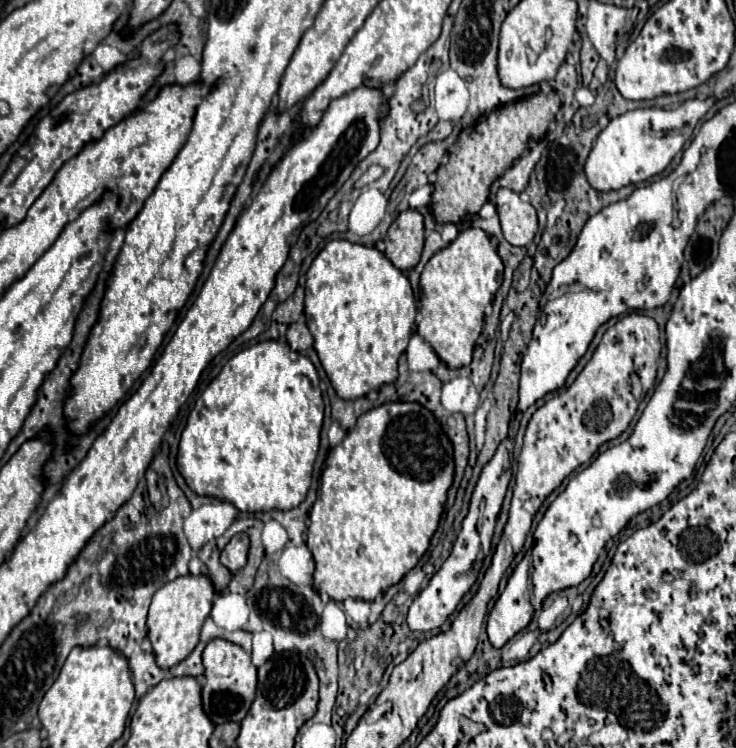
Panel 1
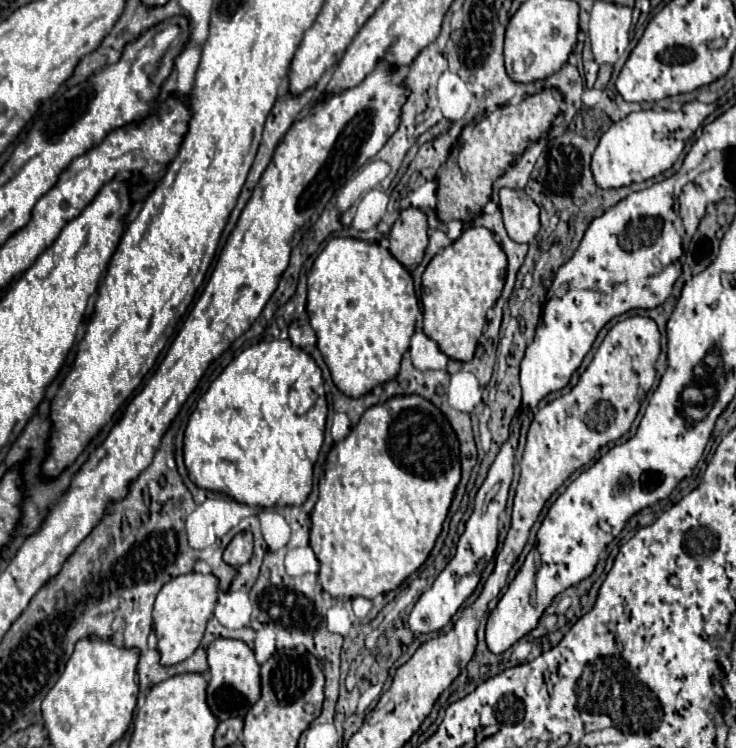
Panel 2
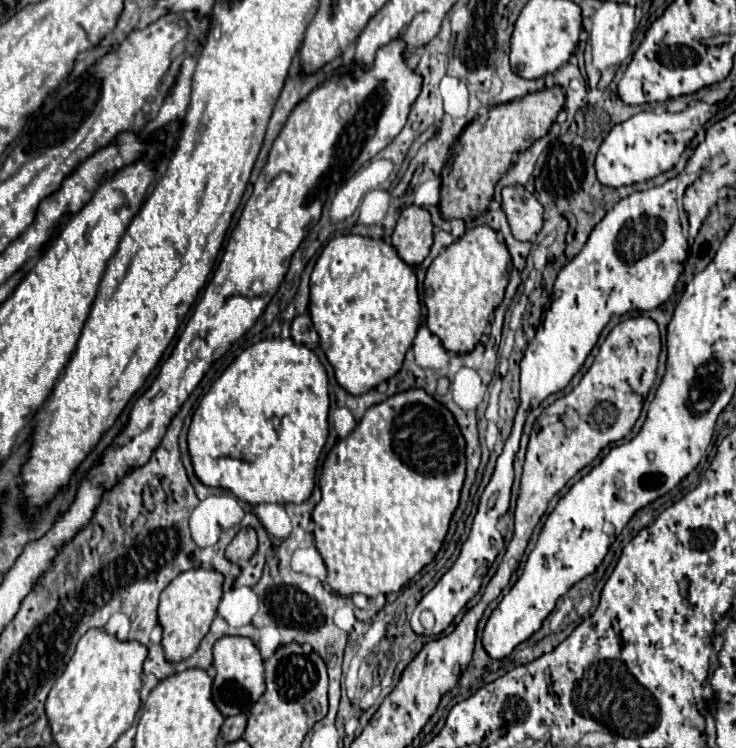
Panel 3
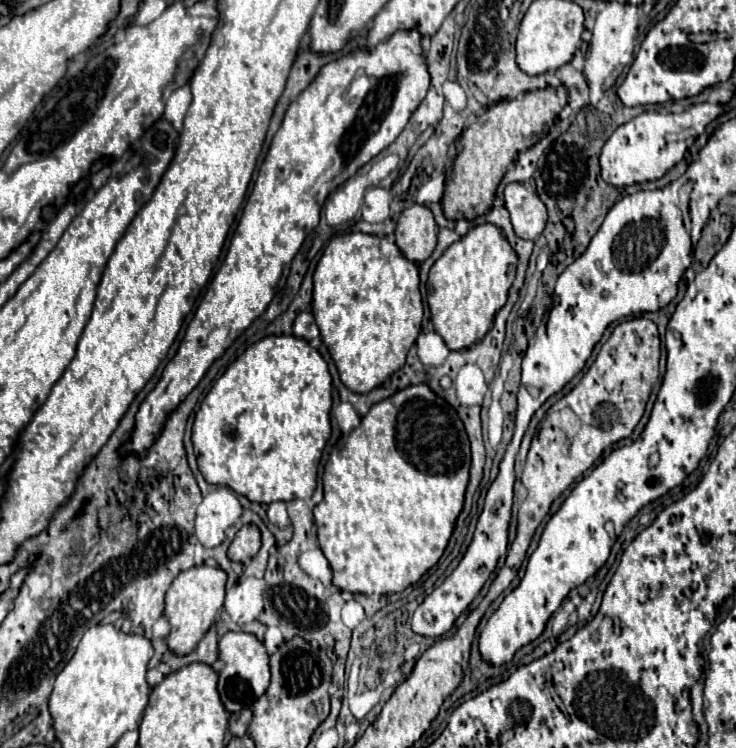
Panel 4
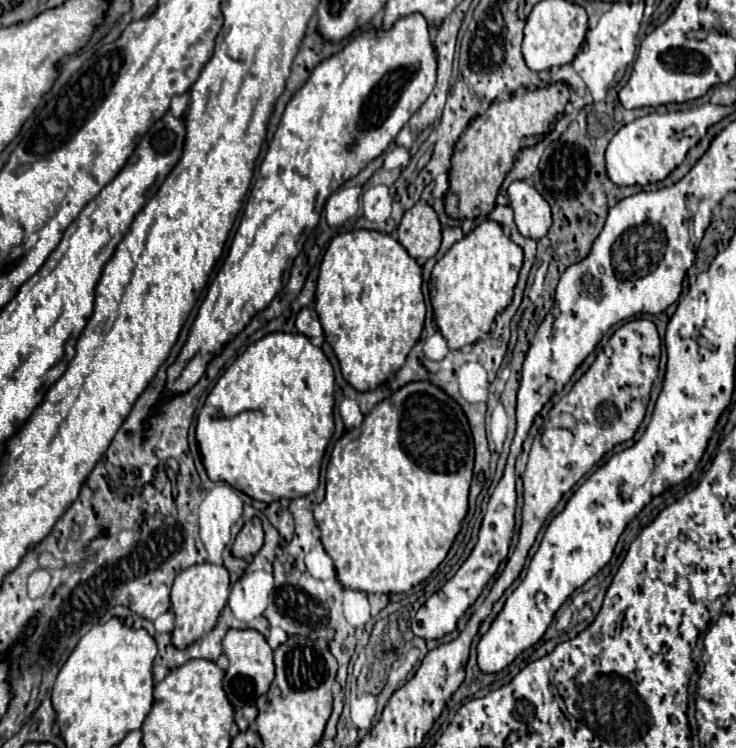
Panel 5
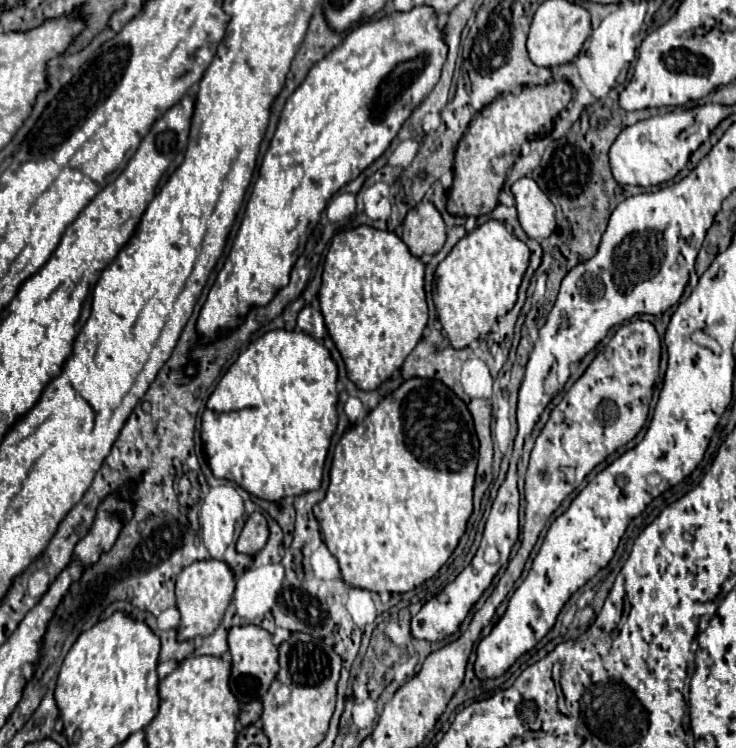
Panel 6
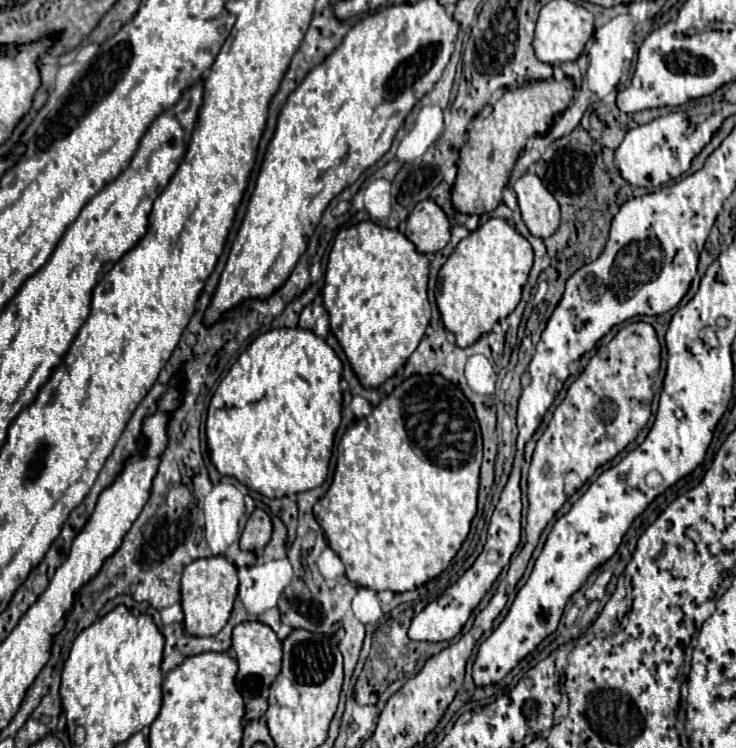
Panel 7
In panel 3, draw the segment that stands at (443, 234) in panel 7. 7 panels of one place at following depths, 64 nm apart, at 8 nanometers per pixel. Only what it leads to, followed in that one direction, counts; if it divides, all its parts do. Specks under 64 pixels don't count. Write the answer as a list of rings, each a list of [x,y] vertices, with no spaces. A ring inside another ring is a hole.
[[[408,206],[400,212],[398,224],[392,234],[392,246],[396,254],[412,268],[416,268],[430,252],[432,246],[432,222],[428,210],[420,206]]]

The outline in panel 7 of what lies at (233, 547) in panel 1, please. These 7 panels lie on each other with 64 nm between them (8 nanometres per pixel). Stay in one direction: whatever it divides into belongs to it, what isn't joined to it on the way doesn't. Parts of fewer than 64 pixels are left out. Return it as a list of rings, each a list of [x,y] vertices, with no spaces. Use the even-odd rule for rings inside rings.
[[[256,508],[250,514],[250,518],[246,522],[246,528],[244,528],[242,536],[240,536],[240,550],[260,554],[264,550],[264,546],[270,542],[270,536],[272,536],[270,516],[266,514],[266,510]]]

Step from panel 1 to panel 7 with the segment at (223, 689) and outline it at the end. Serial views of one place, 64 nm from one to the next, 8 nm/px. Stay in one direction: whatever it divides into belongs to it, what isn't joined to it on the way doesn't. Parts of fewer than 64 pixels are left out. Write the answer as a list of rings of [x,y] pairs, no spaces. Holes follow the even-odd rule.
[[[242,622],[232,630],[232,648],[236,652],[238,672],[236,672],[236,688],[242,694],[244,702],[262,696],[268,696],[268,688],[274,678],[280,674],[280,660],[282,660],[282,644],[272,628],[260,622]]]

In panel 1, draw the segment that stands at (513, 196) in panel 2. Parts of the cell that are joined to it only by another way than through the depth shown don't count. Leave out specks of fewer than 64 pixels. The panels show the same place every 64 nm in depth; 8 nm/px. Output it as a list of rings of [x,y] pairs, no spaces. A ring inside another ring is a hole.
[[[500,188],[496,194],[496,210],[506,242],[512,246],[526,246],[532,242],[538,220],[530,202],[522,200],[516,192],[508,192],[508,188]]]

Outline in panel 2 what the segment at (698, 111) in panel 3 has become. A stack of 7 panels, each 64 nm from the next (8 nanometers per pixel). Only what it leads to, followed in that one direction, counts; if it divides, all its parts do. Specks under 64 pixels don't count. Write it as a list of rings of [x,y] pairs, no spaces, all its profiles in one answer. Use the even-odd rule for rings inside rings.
[[[694,100],[694,102],[686,102],[676,112],[640,110],[640,112],[632,112],[626,118],[614,122],[602,134],[592,154],[590,170],[592,170],[594,182],[600,188],[622,188],[632,182],[644,182],[648,178],[654,178],[666,172],[668,168],[672,168],[672,164],[682,154],[686,140],[692,138],[696,128],[702,124],[702,120],[712,110],[716,109],[716,106],[716,103],[707,104]]]

